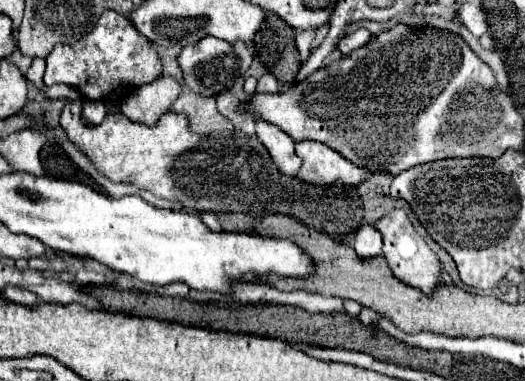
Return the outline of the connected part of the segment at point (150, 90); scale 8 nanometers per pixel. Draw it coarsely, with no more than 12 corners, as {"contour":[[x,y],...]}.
{"contour":[[164,76],[136,88],[122,112],[156,126],[180,96],[180,84]]}

